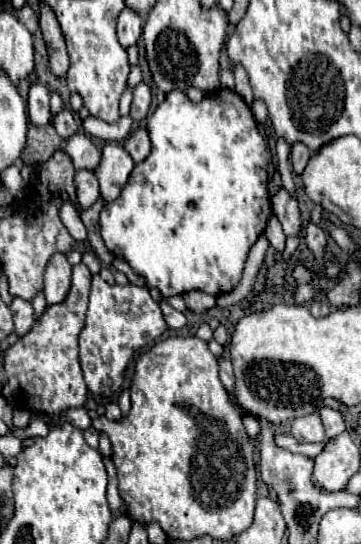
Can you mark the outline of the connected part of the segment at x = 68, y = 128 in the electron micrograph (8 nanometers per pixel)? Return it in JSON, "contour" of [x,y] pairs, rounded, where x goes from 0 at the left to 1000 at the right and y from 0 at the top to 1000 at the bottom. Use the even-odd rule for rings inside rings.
{"contour":[[[175,200],[175,204],[152,215],[147,233],[152,233],[152,241],[158,241],[175,256],[186,256],[186,252],[208,248],[208,241],[213,241],[213,222],[208,222],[208,211],[202,211],[191,200]]]}

